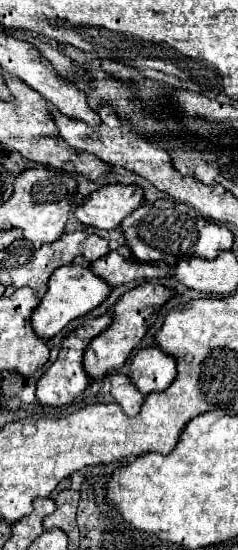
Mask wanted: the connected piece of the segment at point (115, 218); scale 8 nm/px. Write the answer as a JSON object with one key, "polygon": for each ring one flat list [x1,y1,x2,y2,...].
{"polygon":[[107,184,95,190,75,210,79,222,101,230,119,228,121,220,143,202,143,188,127,184]]}

